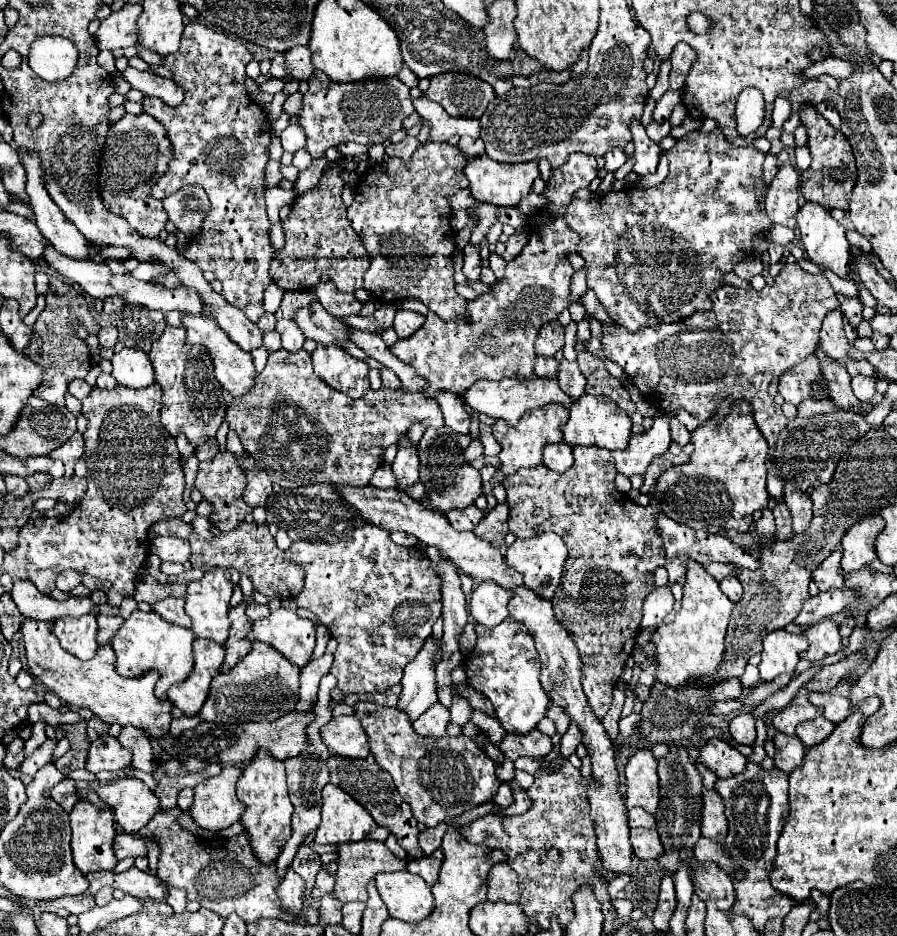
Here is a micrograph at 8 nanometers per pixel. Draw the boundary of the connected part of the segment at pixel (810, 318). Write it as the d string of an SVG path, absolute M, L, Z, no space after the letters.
M787 263L783 271L775 277L773 287L765 285L761 291L745 291L739 287L721 287L711 295L711 311L695 313L679 323L661 323L645 327L637 333L621 325L603 327L603 351L605 357L615 361L641 395L651 401L661 413L675 417L679 411L689 413L701 423L709 419L723 419L735 401L747 401L753 409L753 419L763 437L769 443L769 449L775 447L779 431L787 425L783 409L769 397L767 387L783 371L801 363L807 355L813 355L819 341L821 319L837 309L837 295L825 275L811 275L795 263Z

